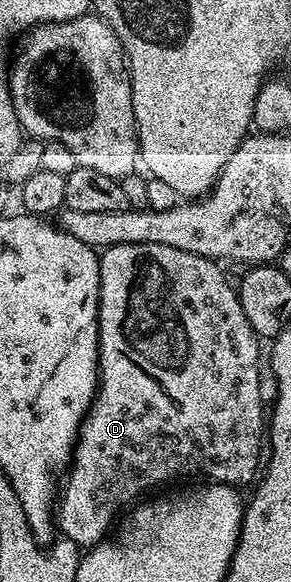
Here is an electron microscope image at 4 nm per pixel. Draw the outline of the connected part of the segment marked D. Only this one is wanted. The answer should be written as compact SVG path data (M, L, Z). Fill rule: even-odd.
M115 244L114 246L106 246L100 251L99 257L99 280L101 287L99 288L99 308L97 309L97 373L99 381L97 384L97 395L93 398L93 403L89 405L89 411L86 412L84 420L81 422L81 428L77 431L77 444L73 448L73 461L67 467L67 473L63 478L63 485L59 490L59 497L55 502L55 526L64 537L67 537L75 543L78 548L92 548L99 542L106 541L107 535L110 533L109 525L118 521L119 515L126 508L132 507L142 496L148 495L152 486L161 486L164 482L173 482L176 478L189 478L192 474L198 474L198 479L208 480L213 484L224 484L234 488L242 488L249 481L252 483L258 477L259 466L257 470L257 461L262 461L263 450L261 454L261 442L263 446L263 418L261 422L261 362L263 366L263 354L261 358L261 350L257 347L259 337L252 330L251 324L248 323L247 316L244 314L242 299L238 297L238 291L235 289L234 283L229 283L225 279L225 274L220 270L218 263L212 258L204 258L203 256L195 256L191 252L183 252L179 248L171 248L167 244Z

